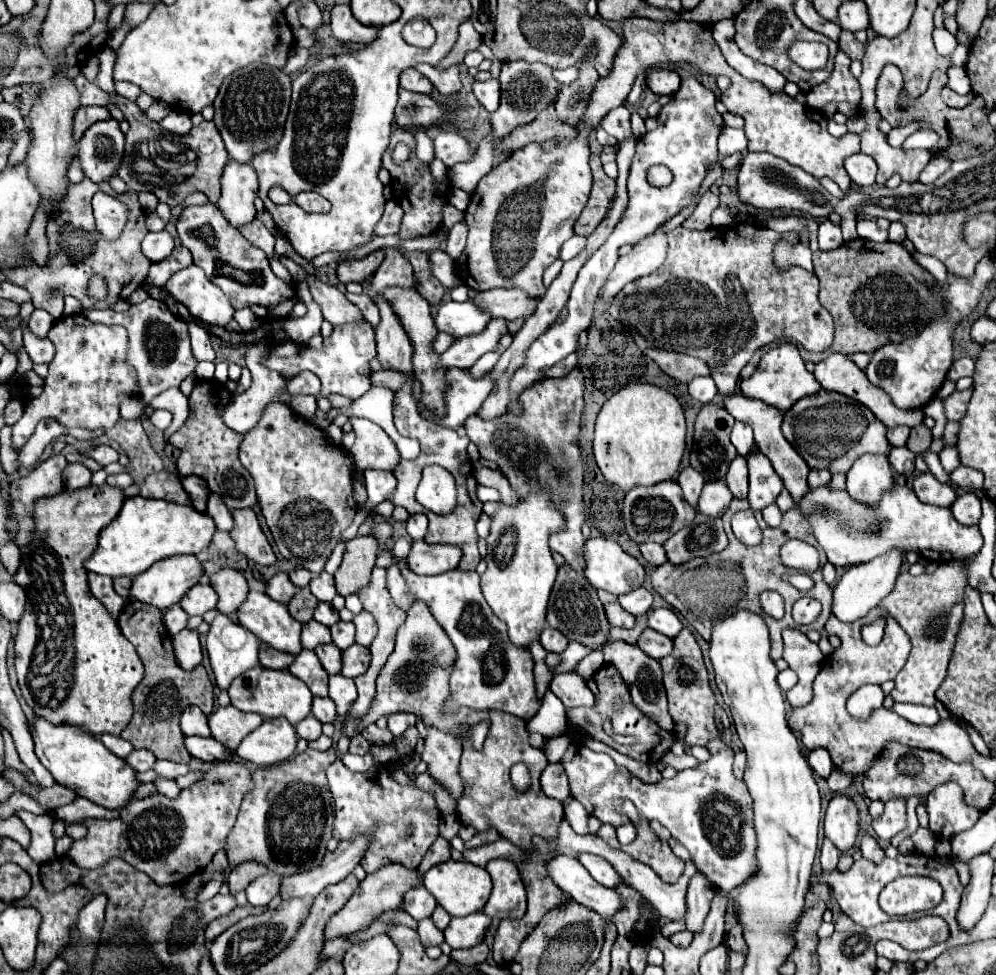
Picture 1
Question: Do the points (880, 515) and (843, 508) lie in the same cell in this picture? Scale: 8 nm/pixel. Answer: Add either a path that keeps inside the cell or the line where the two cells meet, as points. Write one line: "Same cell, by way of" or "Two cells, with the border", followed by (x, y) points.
Same cell, by way of (862, 515)

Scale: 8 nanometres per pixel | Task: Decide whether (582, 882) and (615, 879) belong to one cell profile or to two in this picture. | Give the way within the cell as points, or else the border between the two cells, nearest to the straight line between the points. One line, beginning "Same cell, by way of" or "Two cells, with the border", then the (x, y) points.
Two cells, with the border (578, 858), (579, 862), (586, 868), (586, 871), (599, 884), (607, 888), (616, 889)

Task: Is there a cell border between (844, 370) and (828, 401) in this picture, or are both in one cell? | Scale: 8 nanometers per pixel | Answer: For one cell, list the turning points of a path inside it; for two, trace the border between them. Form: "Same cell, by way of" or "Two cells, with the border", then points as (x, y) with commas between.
Two cells, with the border (822, 387), (825, 390), (848, 396), (850, 399), (863, 404), (888, 429)

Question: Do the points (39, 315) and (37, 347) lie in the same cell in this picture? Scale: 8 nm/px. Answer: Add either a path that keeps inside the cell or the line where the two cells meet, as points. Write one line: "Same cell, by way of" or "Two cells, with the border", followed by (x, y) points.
Two cells, with the border (28, 326), (35, 336), (38, 336), (39, 338), (47, 337)

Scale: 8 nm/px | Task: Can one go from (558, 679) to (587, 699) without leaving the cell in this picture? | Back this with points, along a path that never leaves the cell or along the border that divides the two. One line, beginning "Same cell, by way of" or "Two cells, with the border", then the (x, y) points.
Same cell, by way of (573, 693)

